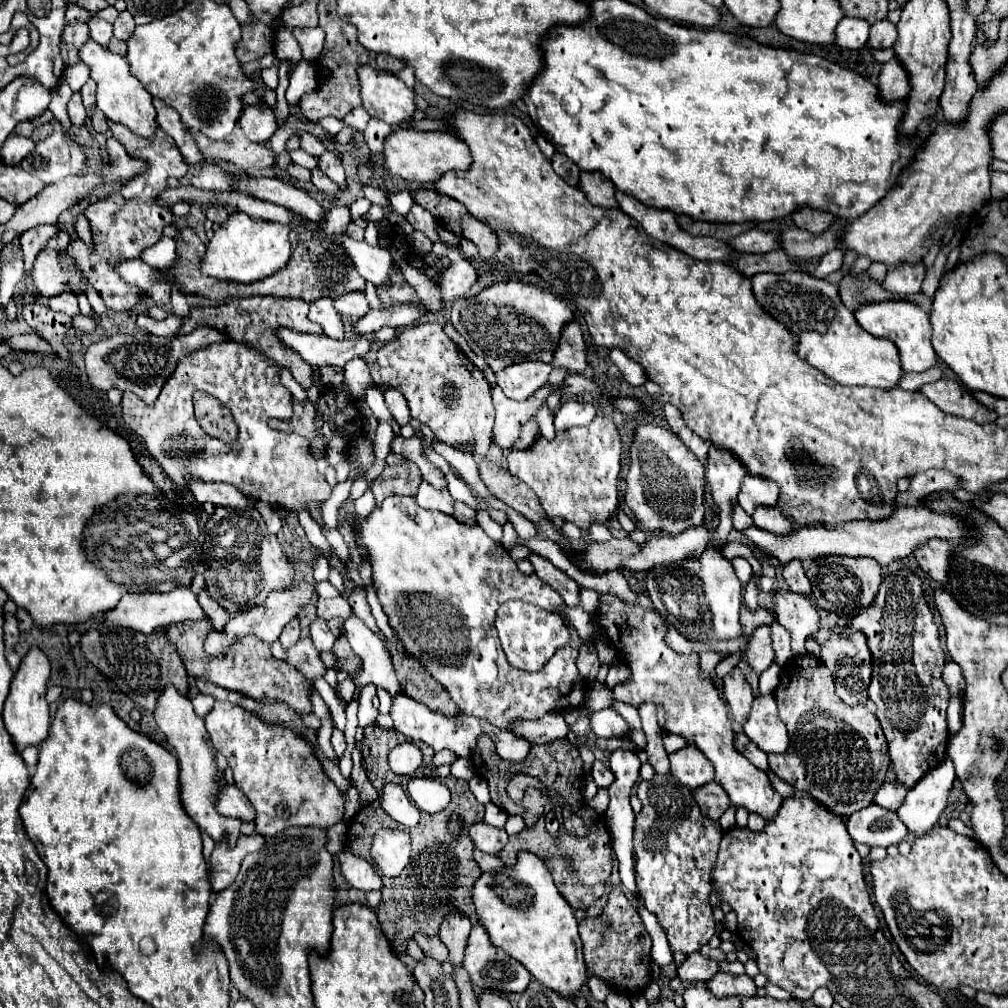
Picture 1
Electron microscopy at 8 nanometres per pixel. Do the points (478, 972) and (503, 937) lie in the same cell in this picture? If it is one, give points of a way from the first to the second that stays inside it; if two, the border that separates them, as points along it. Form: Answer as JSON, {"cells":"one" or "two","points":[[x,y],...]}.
{"cells":"two","points":[[479,923],[489,933],[491,942],[495,946],[502,948],[509,956],[518,960],[532,974],[532,979]]}

